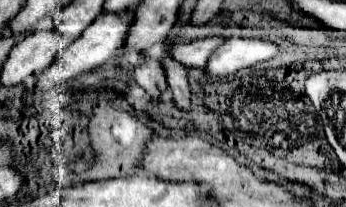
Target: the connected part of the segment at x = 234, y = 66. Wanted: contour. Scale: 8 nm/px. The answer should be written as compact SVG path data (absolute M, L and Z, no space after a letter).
M224 39L222 45L210 55L204 71L210 77L228 77L240 69L252 67L260 61L268 61L278 53L278 45L258 39Z

